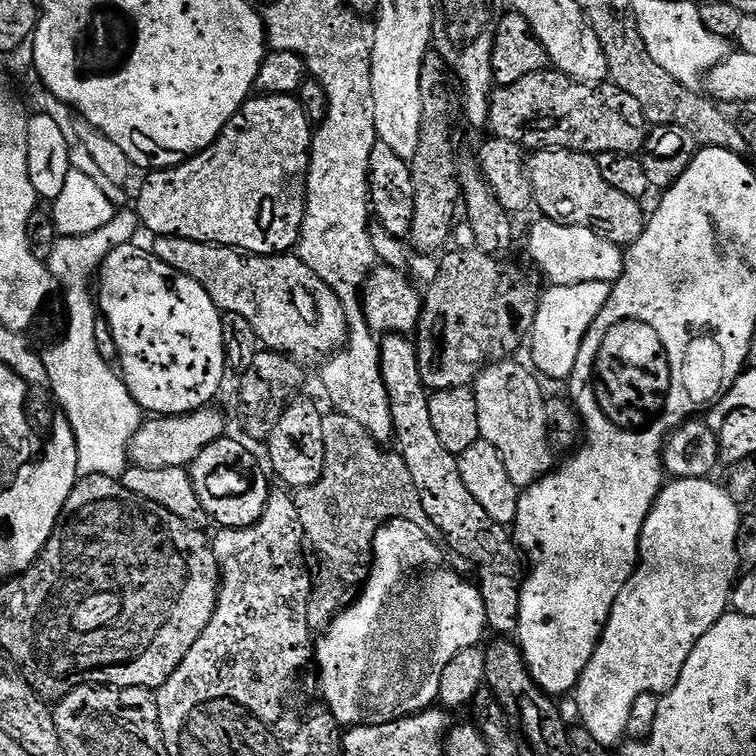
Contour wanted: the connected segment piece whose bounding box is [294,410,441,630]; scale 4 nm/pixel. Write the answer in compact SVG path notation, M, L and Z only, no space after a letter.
M332 410L322 415L324 469L318 482L299 489L294 499L309 561L316 563L312 596L308 600L308 626L323 630L352 603L351 588L359 589L368 578L372 543L385 520L405 520L426 530L434 541L441 539L438 526L422 510L422 498L399 451L387 452L354 418Z

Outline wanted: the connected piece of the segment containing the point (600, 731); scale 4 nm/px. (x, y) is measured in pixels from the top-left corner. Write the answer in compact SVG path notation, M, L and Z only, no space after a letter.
M705 478L703 480L673 479L671 482L665 483L664 487L660 489L659 498L654 502L650 514L644 519L644 525L640 528L640 558L636 562L636 568L632 571L632 576L626 582L626 586L622 586L622 590L612 607L610 618L604 627L604 632L600 636L598 646L594 650L590 662L586 662L586 670L582 670L580 681L576 683L574 689L576 708L580 711L579 723L594 738L594 742L598 742L602 748L615 749L628 736L630 709L642 694L660 696L676 685L682 670L686 666L686 658L690 658L690 650L694 650L698 638L702 638L702 634L706 634L706 630L710 630L710 626L714 626L714 622L718 622L724 617L724 613L729 611L734 585L738 580L738 571L736 572L738 559L735 542L738 537L742 508L741 505L736 504L730 498L727 488L721 486L717 481L716 485L714 481L715 479L712 478Z

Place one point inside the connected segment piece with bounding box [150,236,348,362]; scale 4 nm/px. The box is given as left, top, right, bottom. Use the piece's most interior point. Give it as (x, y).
(292, 311)

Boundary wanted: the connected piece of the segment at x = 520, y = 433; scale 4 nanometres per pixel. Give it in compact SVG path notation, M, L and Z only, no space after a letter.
M509 358L489 363L476 377L474 391L478 402L478 426L481 437L490 442L490 446L494 446L494 450L498 450L504 457L506 474L510 474L510 482L514 482L516 488L523 490L553 471L554 453L548 445L546 430L546 392L540 389L541 381L527 367L524 369L514 361L515 359Z

